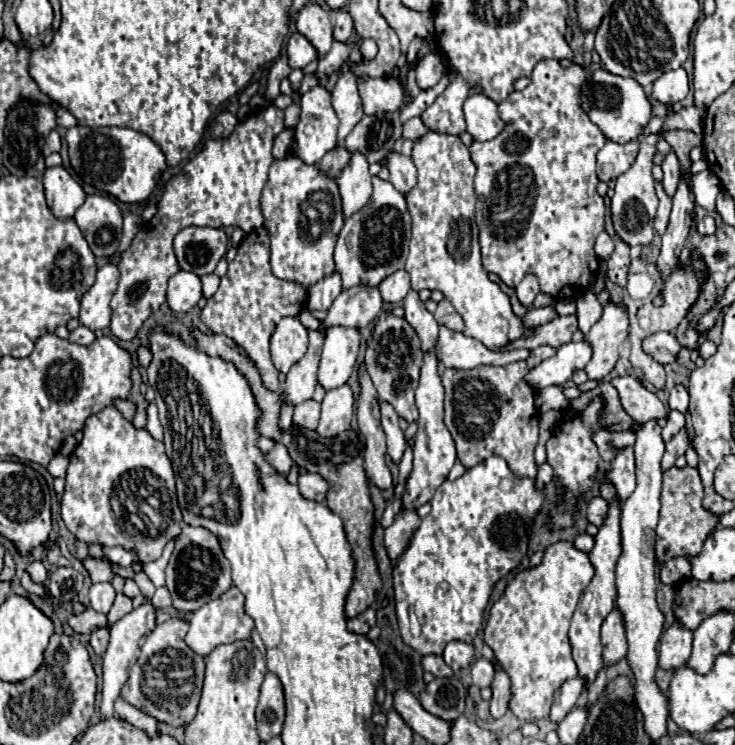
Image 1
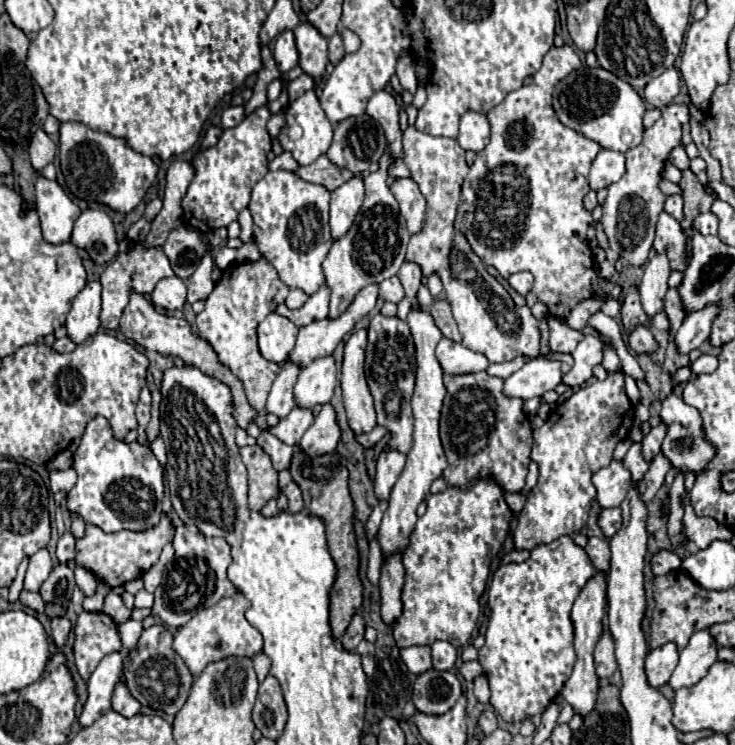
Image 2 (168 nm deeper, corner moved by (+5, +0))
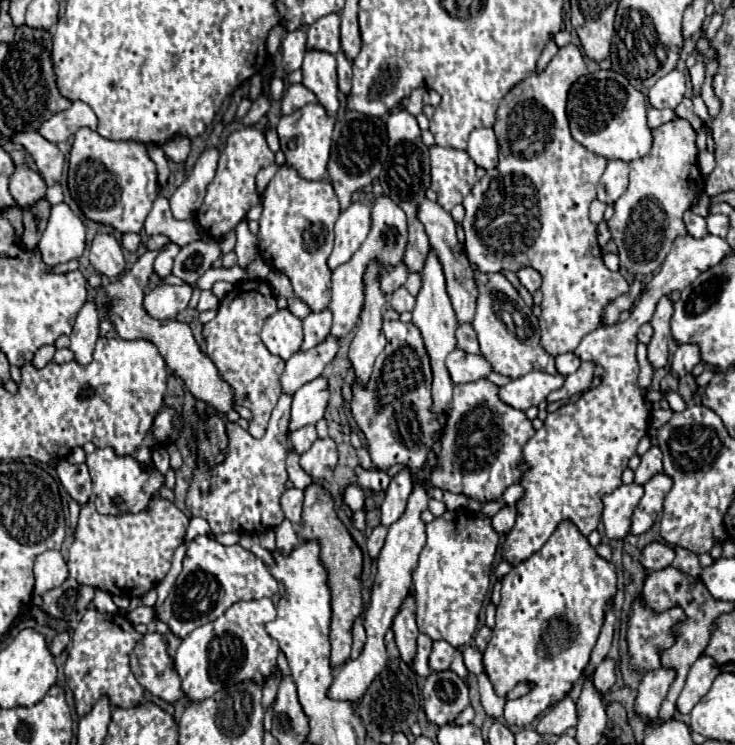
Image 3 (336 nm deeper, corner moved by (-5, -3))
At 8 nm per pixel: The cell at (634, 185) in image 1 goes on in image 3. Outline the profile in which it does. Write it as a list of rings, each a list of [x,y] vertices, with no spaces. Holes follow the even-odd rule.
[[[687,119],[669,121],[653,129],[653,147],[645,157],[629,163],[629,189],[617,199],[615,213],[607,221],[613,241],[619,247],[621,265],[631,273],[651,275],[667,257],[677,235],[685,235],[683,211],[703,191],[703,177],[697,167],[695,131]]]

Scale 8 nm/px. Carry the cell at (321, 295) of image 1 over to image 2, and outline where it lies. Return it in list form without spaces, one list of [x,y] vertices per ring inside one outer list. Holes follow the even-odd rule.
[[[321,286],[321,290],[309,296],[309,300],[297,310],[289,310],[283,303],[277,306],[276,312],[287,316],[297,328],[303,328],[315,320],[323,320],[329,312],[329,288]]]

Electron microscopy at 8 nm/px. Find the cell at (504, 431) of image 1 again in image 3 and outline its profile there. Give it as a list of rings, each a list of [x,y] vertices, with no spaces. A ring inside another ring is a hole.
[[[489,379],[453,385],[453,401],[441,439],[439,471],[431,475],[431,485],[461,493],[477,501],[493,501],[523,477],[523,447],[535,435],[525,411],[517,411],[499,399],[499,387]]]

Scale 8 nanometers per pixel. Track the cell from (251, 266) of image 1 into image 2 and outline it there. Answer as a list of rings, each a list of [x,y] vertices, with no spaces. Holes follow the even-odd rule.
[[[261,258],[259,262],[245,262],[237,264],[229,270],[225,270],[221,282],[215,286],[211,296],[205,300],[205,310],[197,314],[197,334],[199,338],[207,340],[209,346],[217,352],[217,358],[221,364],[225,364],[243,384],[245,396],[249,404],[253,404],[253,410],[257,412],[255,424],[261,428],[261,436],[257,438],[257,444],[271,456],[275,470],[289,470],[289,460],[293,458],[295,446],[287,446],[277,436],[273,436],[267,428],[265,420],[265,400],[269,394],[269,388],[273,380],[277,378],[277,372],[281,368],[269,360],[265,360],[257,346],[257,324],[271,314],[279,304],[285,302],[289,288],[279,280],[277,270]]]

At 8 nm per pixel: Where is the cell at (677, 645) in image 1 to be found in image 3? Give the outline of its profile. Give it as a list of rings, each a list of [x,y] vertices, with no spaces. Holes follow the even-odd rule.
[[[659,667],[649,673],[639,683],[639,695],[635,701],[635,709],[641,715],[657,715],[663,699],[669,693],[671,683],[675,681],[675,669],[671,667]]]

